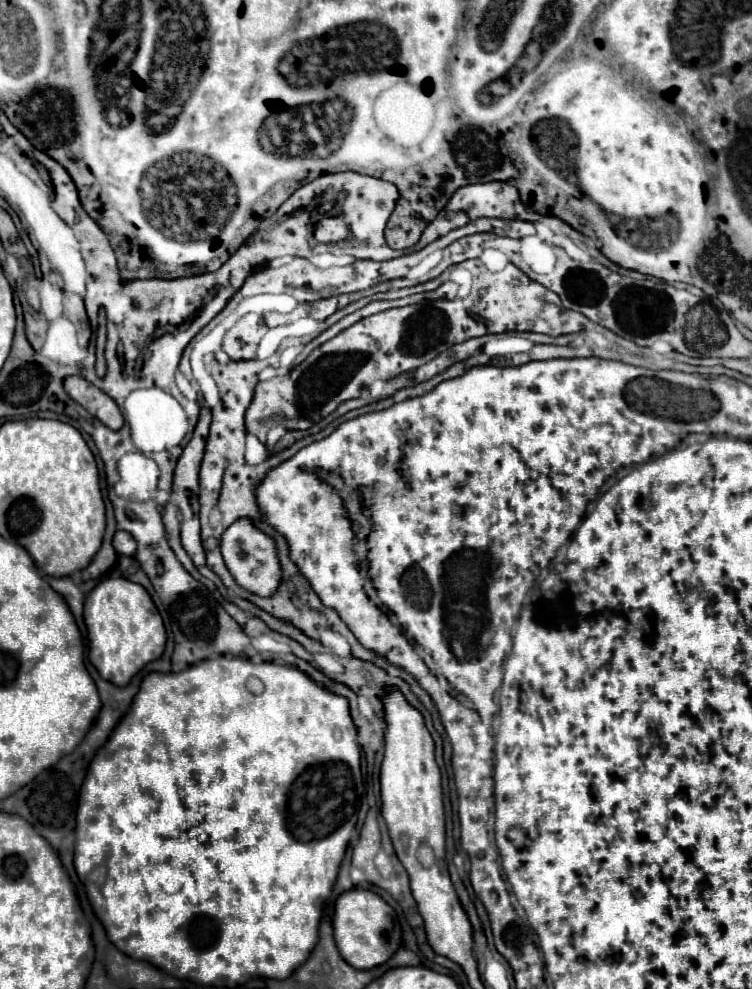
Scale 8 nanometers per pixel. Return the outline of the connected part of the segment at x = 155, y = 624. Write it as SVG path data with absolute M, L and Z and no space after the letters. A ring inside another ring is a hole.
M104 578L84 602L84 622L88 628L88 658L100 676L116 686L126 686L130 678L164 652L166 630L148 592L126 578Z

